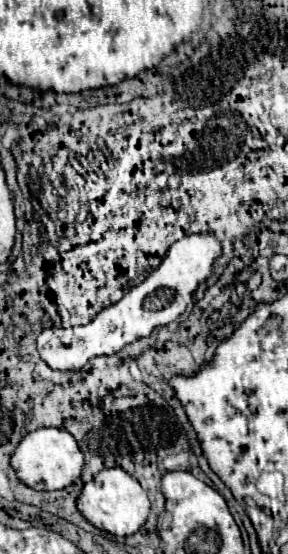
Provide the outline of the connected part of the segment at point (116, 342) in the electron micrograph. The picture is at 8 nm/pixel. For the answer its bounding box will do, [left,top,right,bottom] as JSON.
[38,234,222,370]

